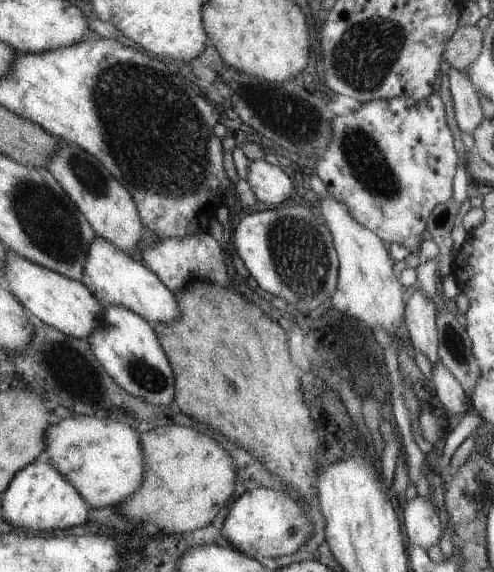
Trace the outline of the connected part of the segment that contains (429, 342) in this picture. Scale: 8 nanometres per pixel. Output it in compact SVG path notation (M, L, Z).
M416 286L408 294L404 334L411 339L414 350L421 351L431 364L436 364L440 358L437 357L437 329L433 303Z

